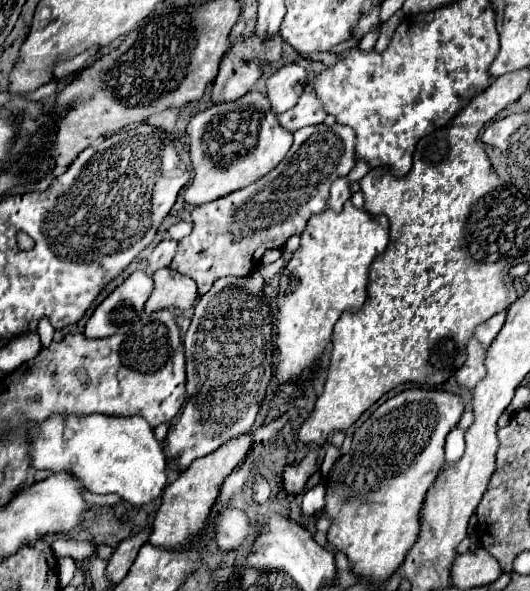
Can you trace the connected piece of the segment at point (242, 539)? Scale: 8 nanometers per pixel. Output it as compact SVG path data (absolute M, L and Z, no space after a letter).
M226 508L216 524L216 544L222 550L240 550L248 542L250 524L242 510Z

